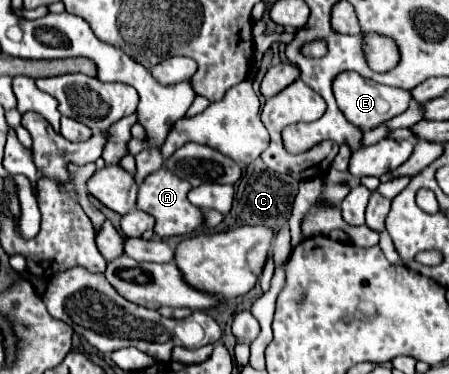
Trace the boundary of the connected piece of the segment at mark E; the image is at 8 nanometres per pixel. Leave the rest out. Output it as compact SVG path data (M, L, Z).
M342 72L342 74L336 76L334 96L336 96L336 102L338 102L340 110L342 110L342 114L348 118L348 122L352 122L362 132L374 130L376 126L384 124L386 120L402 114L412 102L412 94L408 90L376 84L372 80L366 80L362 76L358 76L356 72Z

